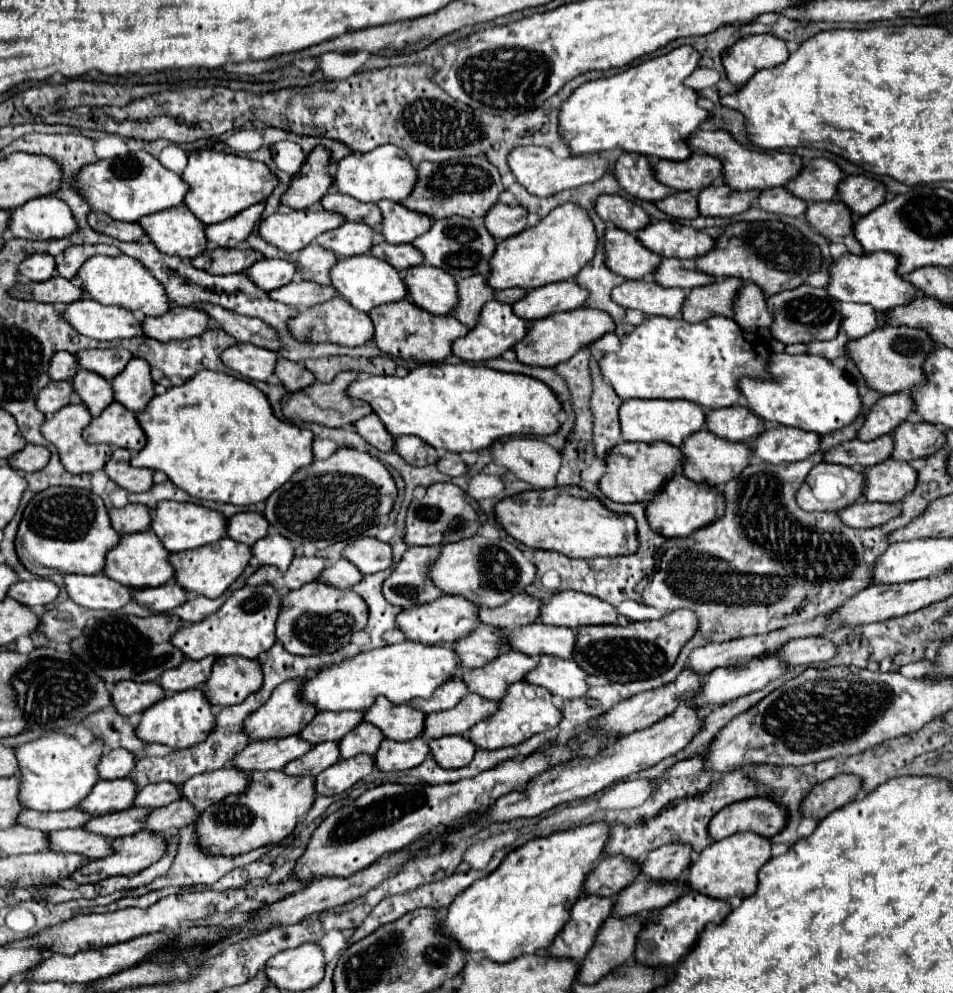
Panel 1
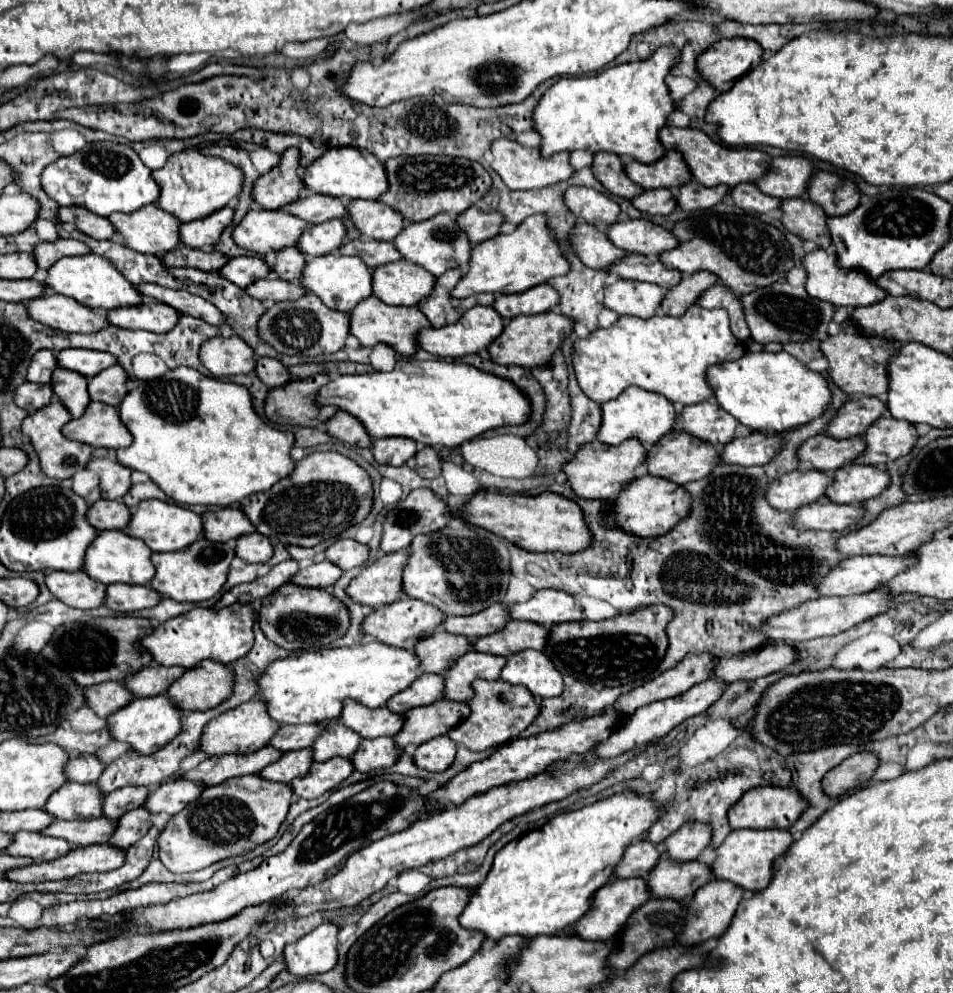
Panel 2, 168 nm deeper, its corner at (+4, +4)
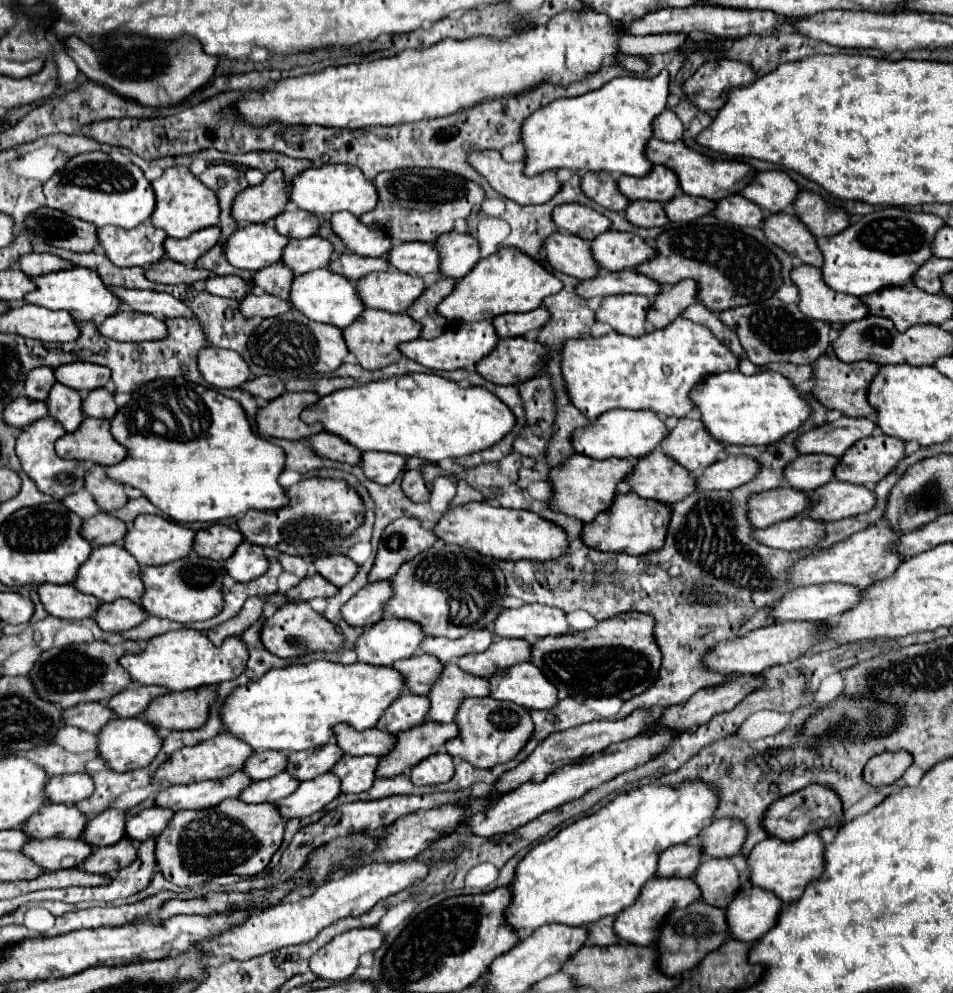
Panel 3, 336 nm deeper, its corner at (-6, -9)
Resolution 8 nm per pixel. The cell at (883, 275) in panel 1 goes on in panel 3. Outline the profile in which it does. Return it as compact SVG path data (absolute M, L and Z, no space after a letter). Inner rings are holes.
M800 265L790 273L794 285L800 289L800 311L806 317L822 319L828 323L850 323L868 317L868 309L860 303L860 297L840 295L832 291L824 279L820 279L818 267Z

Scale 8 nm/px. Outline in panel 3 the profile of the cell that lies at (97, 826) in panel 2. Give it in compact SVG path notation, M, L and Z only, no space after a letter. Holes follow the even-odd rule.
M32 839L24 845L22 853L32 857L46 871L58 871L68 867L80 867L88 855L92 855L94 847L84 839Z

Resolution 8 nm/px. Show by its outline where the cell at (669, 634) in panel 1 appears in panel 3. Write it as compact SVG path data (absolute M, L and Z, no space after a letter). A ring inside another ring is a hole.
M624 613L606 621L600 621L594 629L588 631L574 631L560 637L544 637L532 647L530 661L556 685L558 691L566 691L570 695L584 695L584 697L608 697L616 695L620 699L632 699L634 695L644 693L652 683L658 679L658 671L662 665L660 647L656 647L654 637L654 621L652 615L646 613Z

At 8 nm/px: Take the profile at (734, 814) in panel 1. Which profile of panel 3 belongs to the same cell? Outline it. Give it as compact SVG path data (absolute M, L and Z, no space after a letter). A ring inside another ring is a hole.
M808 785L798 793L786 795L784 799L772 803L768 807L768 811L764 813L762 819L762 827L766 831L768 837L776 837L776 839L798 839L804 837L810 831L822 831L828 827L834 827L838 821L842 819L842 803L838 799L838 795L822 785Z

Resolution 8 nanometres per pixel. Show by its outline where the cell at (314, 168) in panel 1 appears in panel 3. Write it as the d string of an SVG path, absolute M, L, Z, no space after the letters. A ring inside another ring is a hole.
M280 169L266 175L266 179L256 185L244 189L232 205L232 215L236 221L264 223L272 221L274 215L280 215L288 205L288 185L284 181L284 173Z

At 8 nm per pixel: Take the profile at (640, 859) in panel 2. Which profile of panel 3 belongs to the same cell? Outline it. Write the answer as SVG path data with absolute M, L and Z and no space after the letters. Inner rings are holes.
M674 845L660 855L656 877L670 877L670 879L692 877L696 867L700 865L700 859L702 859L700 847Z

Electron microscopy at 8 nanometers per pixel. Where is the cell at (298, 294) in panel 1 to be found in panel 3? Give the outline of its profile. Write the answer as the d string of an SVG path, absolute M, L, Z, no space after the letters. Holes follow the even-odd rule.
M262 293L262 295L248 295L246 299L242 299L240 309L248 317L276 317L288 313L292 305L284 299L276 299L274 295Z

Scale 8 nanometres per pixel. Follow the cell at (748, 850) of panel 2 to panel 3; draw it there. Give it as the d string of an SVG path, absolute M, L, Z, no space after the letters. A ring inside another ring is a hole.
M806 833L796 841L764 839L752 849L752 853L746 859L750 871L750 883L756 885L758 889L774 893L784 905L788 905L802 895L808 881L818 879L822 875L822 855L824 855L824 843L820 841L818 833Z

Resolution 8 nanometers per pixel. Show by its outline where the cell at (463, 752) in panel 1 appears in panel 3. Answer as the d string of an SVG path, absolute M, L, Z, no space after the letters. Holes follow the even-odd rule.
M440 751L416 765L410 771L410 779L414 785L438 785L446 783L454 777L454 761L446 751Z

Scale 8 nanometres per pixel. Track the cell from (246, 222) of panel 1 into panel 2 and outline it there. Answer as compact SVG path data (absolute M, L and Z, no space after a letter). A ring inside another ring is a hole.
M222 208L214 214L210 214L210 218L198 218L194 222L186 222L180 226L180 240L182 244L190 246L190 248L198 248L198 250L212 250L214 244L218 242L222 230L232 222L232 208Z

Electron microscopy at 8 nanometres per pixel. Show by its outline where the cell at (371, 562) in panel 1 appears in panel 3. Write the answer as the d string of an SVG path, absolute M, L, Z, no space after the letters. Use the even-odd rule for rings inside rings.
M328 555L328 557L320 557L314 561L318 573L328 579L330 583L342 587L346 583L352 581L352 577L356 575L356 571L360 569L360 565L356 565L350 557L346 555Z

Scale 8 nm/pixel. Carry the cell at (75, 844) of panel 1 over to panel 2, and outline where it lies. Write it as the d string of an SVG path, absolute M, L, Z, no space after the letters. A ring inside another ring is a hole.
M18 832L12 836L12 842L4 848L4 854L10 856L28 856L34 862L44 862L52 858L60 858L70 852L70 844L60 838L48 838L38 832Z

